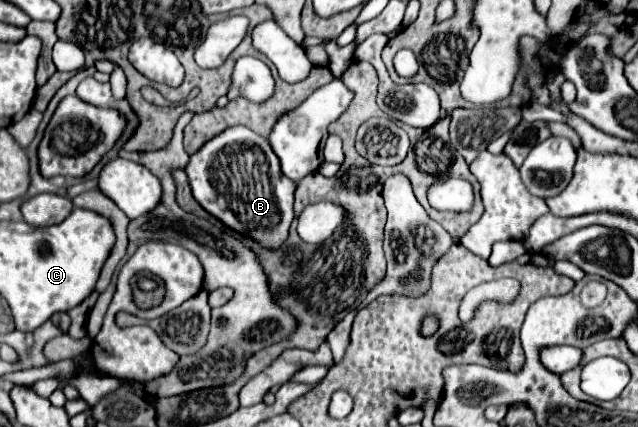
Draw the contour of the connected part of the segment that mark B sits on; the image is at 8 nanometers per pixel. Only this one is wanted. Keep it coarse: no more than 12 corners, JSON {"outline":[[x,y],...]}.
{"outline":[[230,127],[192,153],[194,199],[270,251],[296,183],[268,139]]}

